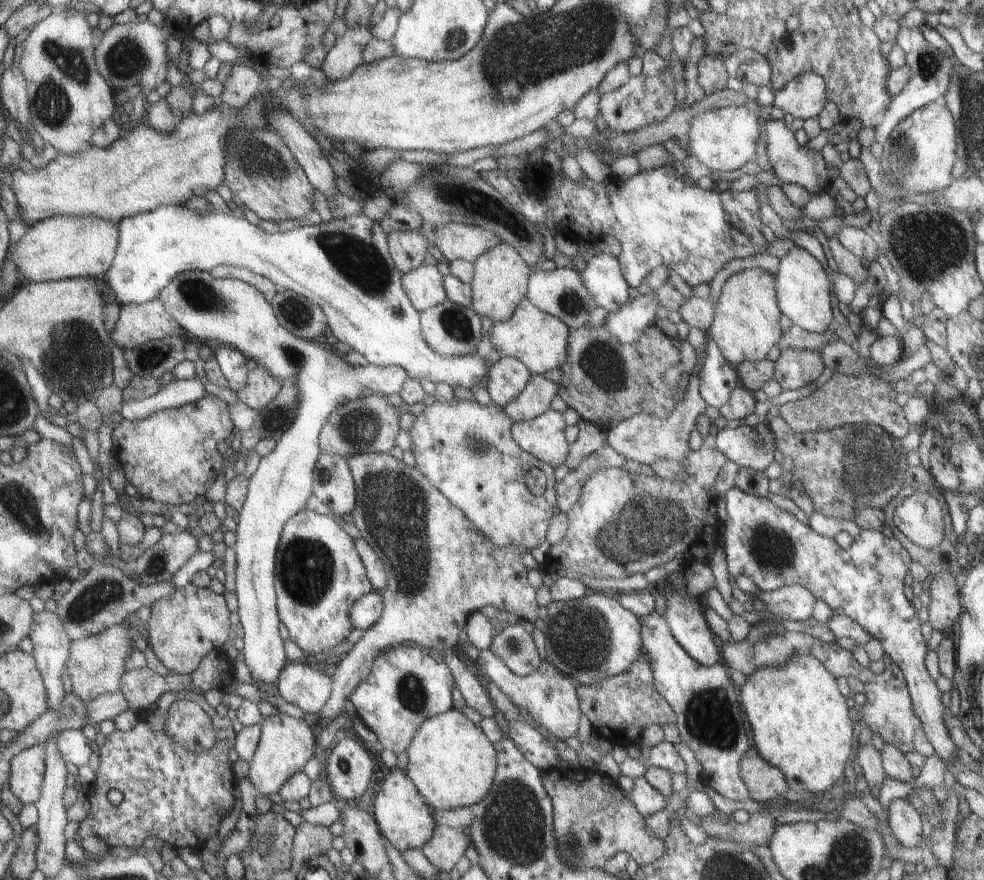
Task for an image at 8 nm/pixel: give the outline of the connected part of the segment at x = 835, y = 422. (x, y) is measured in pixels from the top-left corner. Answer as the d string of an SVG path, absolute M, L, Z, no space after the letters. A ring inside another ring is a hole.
M832 371L826 382L811 394L796 401L785 402L778 406L777 410L779 410L779 416L792 428L792 432L815 432L850 424L874 424L886 430L893 438L900 439L910 426L902 415L902 408L895 403L896 392L893 388L893 383L884 384L873 380L866 374L847 376Z

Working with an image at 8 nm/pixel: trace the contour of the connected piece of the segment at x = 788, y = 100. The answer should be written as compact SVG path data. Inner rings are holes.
M806 72L789 79L785 86L773 93L772 106L793 118L805 120L817 117L826 101L824 80L815 73Z

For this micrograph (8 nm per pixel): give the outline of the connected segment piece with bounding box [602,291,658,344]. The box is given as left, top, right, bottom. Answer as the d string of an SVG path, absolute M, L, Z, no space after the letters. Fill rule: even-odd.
M651 291L631 300L627 299L621 308L607 314L602 327L620 343L633 342L649 325L654 324L657 307L657 299Z

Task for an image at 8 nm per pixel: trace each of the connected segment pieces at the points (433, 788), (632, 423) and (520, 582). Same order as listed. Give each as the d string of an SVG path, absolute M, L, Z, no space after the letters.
M451 709L427 719L407 750L406 771L433 810L473 807L490 794L498 771L498 749L463 711Z
M697 375L687 376L688 383L677 406L664 418L645 413L637 413L618 422L606 431L606 445L617 454L629 461L651 465L655 460L672 460L681 462L690 451L687 446L687 435L694 429L695 419L704 412L708 404L703 402L699 394L699 379Z
M359 453L351 455L348 463L359 495L359 502L351 514L352 523L361 536L379 551L388 572L388 583L382 590L385 608L381 618L367 629L347 655L332 662L332 695L319 713L320 718L328 724L345 712L345 706L358 684L371 674L378 656L392 646L417 645L426 650L433 648L448 653L458 646L462 628L466 628L470 616L487 604L497 608L498 614L507 611L515 614L519 621L533 623L537 618L537 604L533 596L535 590L529 588L525 580L525 567L520 561L525 550L515 550L515 545L496 545L471 522L466 512L455 506L417 467L410 467L389 453Z

